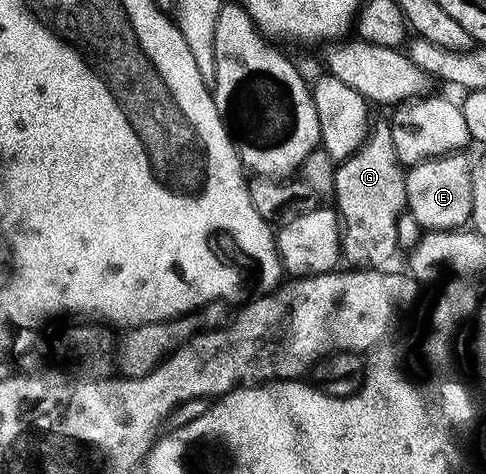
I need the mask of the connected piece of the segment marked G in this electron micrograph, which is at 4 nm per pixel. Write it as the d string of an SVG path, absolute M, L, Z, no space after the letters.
M383 120L376 126L377 123L366 133L358 150L334 172L332 201L341 220L341 257L358 270L388 267L393 253L399 250L396 225L407 210L406 167L397 159L389 122Z

